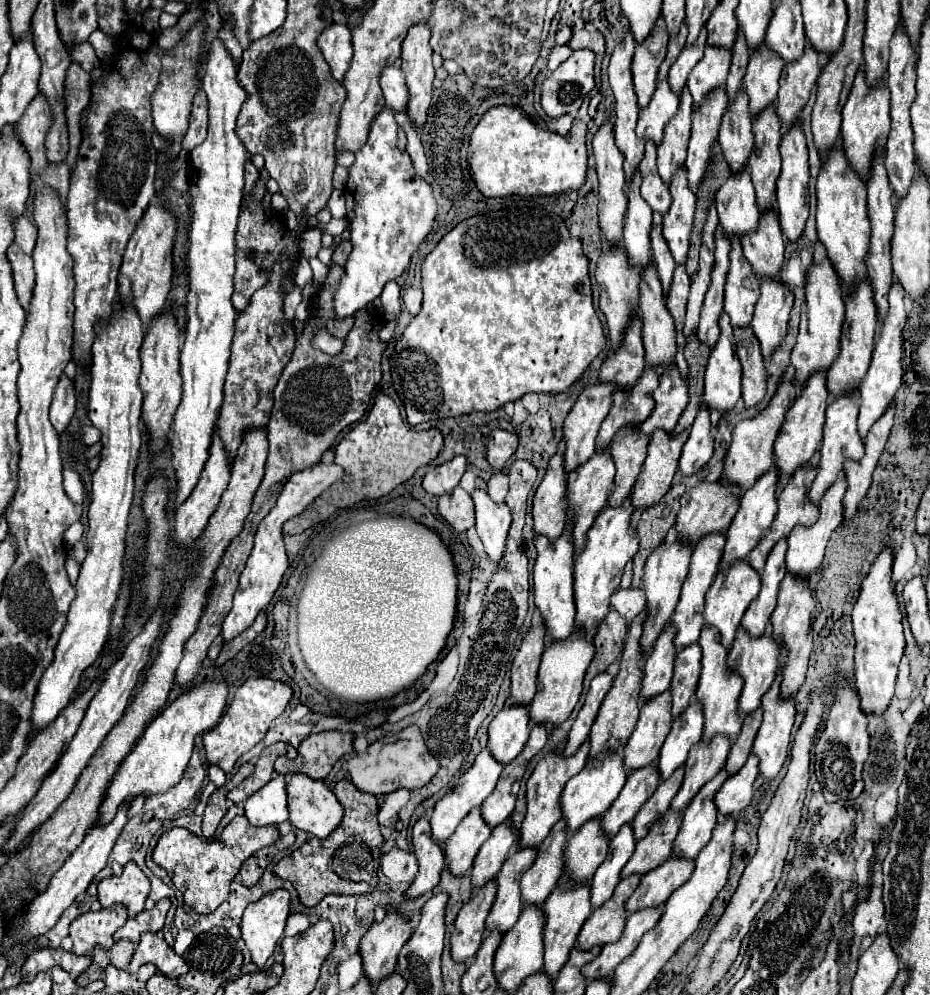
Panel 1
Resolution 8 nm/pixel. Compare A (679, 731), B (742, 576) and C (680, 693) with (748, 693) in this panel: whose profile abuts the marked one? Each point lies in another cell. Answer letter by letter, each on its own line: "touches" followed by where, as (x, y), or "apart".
A: apart
B: touches (733, 636)
C: apart

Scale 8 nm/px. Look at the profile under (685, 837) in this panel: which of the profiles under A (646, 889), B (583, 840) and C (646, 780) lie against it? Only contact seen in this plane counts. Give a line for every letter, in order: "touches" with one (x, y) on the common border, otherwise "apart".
A: touches (684, 857)
B: apart
C: apart

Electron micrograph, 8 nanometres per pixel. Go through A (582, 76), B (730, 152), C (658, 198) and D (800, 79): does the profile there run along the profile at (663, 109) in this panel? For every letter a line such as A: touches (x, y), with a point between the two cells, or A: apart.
A: apart
B: apart
C: touches (652, 141)
D: apart

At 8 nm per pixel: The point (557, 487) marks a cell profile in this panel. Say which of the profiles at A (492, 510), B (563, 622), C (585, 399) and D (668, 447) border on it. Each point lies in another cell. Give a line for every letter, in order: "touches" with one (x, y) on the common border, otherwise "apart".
A: apart
B: touches (558, 536)
C: touches (564, 460)
D: apart

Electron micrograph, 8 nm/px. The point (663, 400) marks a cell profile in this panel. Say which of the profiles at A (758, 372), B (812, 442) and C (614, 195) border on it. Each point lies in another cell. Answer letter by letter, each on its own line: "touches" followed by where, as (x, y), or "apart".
A: apart
B: apart
C: apart

